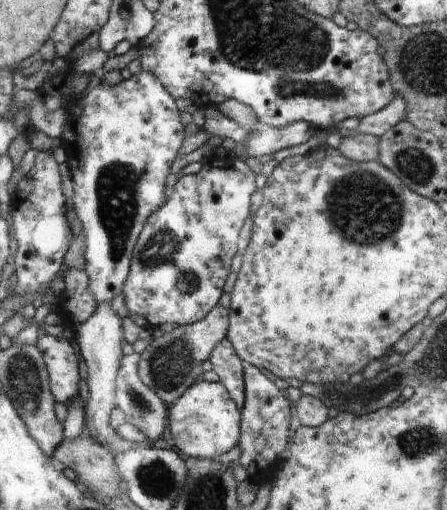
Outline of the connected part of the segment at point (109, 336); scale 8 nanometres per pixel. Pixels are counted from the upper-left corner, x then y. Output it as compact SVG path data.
M99 302L96 312L77 327L75 341L78 343L80 355L87 366L87 386L89 400L84 406L84 417L87 419L85 433L101 446L112 453L122 453L137 446L153 447L153 442L147 439L142 442L121 440L115 429L109 424L109 416L116 407L116 378L120 372L121 362L125 362L125 342L129 342L129 334L125 334L125 317L120 317L113 310L110 302Z

